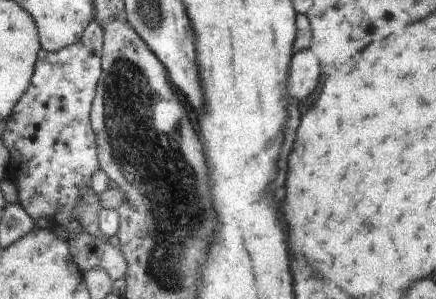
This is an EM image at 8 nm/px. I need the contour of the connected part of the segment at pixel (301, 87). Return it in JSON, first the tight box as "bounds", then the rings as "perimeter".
{"bounds":[288,50,320,104],"perimeter":[[[302,50],[292,58],[289,71],[288,92],[298,104],[308,98],[320,80],[318,55],[312,50]]]}

